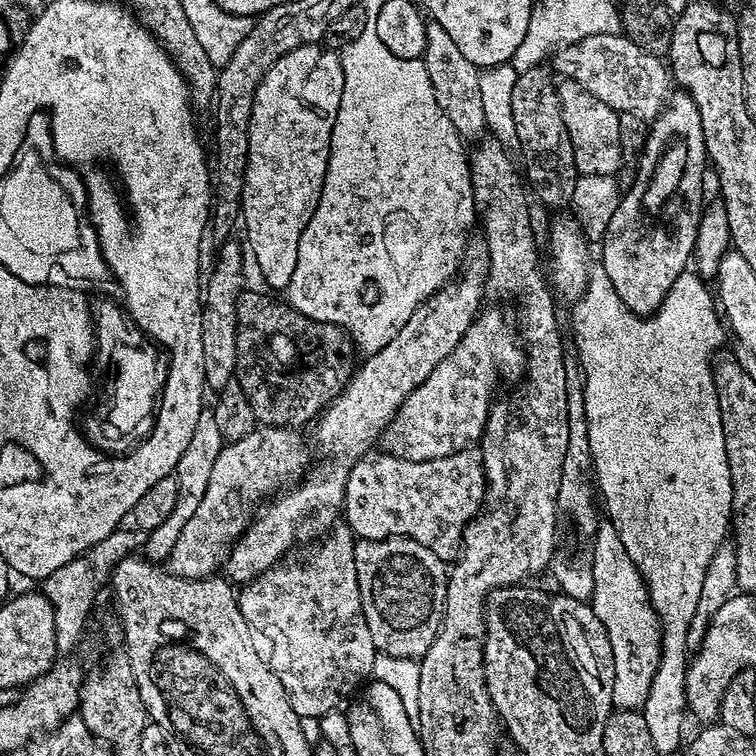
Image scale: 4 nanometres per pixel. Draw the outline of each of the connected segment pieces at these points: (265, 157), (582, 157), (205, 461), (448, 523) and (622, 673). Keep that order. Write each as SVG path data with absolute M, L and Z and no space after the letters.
M307 44L301 48L295 48L292 52L286 53L262 78L262 82L256 87L254 94L254 108L250 114L250 150L246 162L246 178L242 186L242 202L240 203L240 215L242 217L242 228L248 235L246 248L256 259L256 268L264 275L264 280L272 288L287 289L290 278L294 278L294 265L298 263L298 242L302 242L302 230L306 230L306 222L314 218L314 210L318 210L318 198L322 194L322 186L328 177L328 159L330 158L330 134L334 130L334 122L338 118L338 106L342 102L342 86L344 85L344 71L340 61L340 52L320 44Z
M561 79L558 98L562 106L562 122L566 122L566 134L570 134L570 146L574 146L574 166L579 175L616 176L623 162L624 148L620 145L621 113L615 112L601 99L572 79Z
M205 406L198 414L198 423L194 426L194 434L190 437L190 442L186 450L182 453L182 458L178 458L178 466L175 470L176 481L178 482L178 502L174 502L174 510L162 526L158 526L153 532L147 533L142 540L142 555L145 560L153 562L167 561L170 550L174 550L178 543L178 537L182 535L182 529L186 527L186 522L190 522L190 517L194 515L194 510L198 510L202 502L202 494L206 494L206 486L210 482L210 473L214 470L214 462L218 454L224 449L226 441L222 438L222 430L218 430L218 422L214 422L212 408Z
M465 450L450 454L446 458L422 462L399 460L391 454L379 455L358 461L350 470L350 478L346 482L342 516L351 528L353 537L368 540L404 537L426 546L427 550L441 560L451 561L462 547L465 526L480 515L486 503L486 481L481 453Z
M607 518L598 520L592 543L594 546L590 567L593 592L590 603L598 622L602 622L610 638L612 702L620 710L640 710L643 709L650 694L650 682L660 665L662 641L660 618L652 609L652 601L648 599L648 587L644 585L644 580L641 579L634 562L630 562L630 554L626 554L626 548L622 546L618 532Z

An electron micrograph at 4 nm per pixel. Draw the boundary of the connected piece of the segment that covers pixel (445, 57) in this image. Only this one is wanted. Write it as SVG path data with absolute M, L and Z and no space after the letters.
M429 19L425 23L426 46L424 47L423 62L426 66L426 74L430 76L430 86L434 86L434 98L438 98L438 106L442 106L442 114L450 118L454 130L465 142L476 142L485 135L486 114L483 113L482 93L479 89L481 69L458 50L454 38L438 26L438 22Z

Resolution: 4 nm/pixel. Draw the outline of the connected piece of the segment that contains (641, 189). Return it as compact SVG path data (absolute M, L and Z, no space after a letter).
M673 91L663 112L651 122L647 130L648 141L645 142L644 153L640 156L636 177L633 178L632 185L621 195L618 210L614 210L614 218L610 218L610 226L606 226L606 234L602 239L602 266L606 270L606 278L610 278L618 298L622 298L624 305L635 316L643 317L650 316L660 309L666 294L670 294L670 286L674 286L678 274L682 274L693 259L700 214L706 207L704 164L706 168L709 163L702 134L702 118L698 114L694 98L687 92Z

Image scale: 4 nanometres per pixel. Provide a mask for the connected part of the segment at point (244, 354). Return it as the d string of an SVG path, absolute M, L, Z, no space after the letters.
M241 291L236 298L238 358L234 378L246 390L250 410L261 425L303 429L303 424L311 425L352 379L352 338L337 324L311 320L287 302L279 304L260 292L248 291Z

